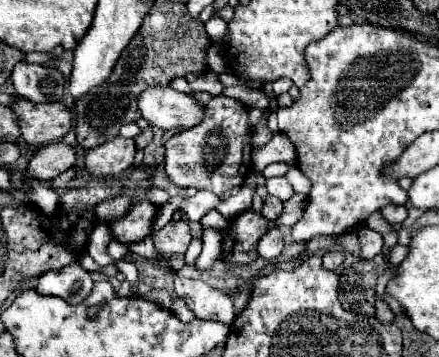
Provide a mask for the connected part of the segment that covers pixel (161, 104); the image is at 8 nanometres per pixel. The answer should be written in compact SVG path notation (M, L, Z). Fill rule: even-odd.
M170 86L144 90L138 98L138 108L150 126L162 130L194 128L204 118L204 106L200 102Z

